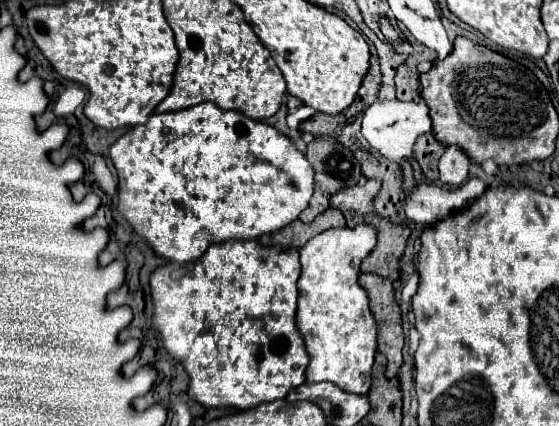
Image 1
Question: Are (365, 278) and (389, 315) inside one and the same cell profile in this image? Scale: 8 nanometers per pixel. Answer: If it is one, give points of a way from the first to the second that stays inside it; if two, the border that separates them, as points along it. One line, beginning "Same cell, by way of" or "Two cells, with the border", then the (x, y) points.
Same cell, by way of (381, 315)

